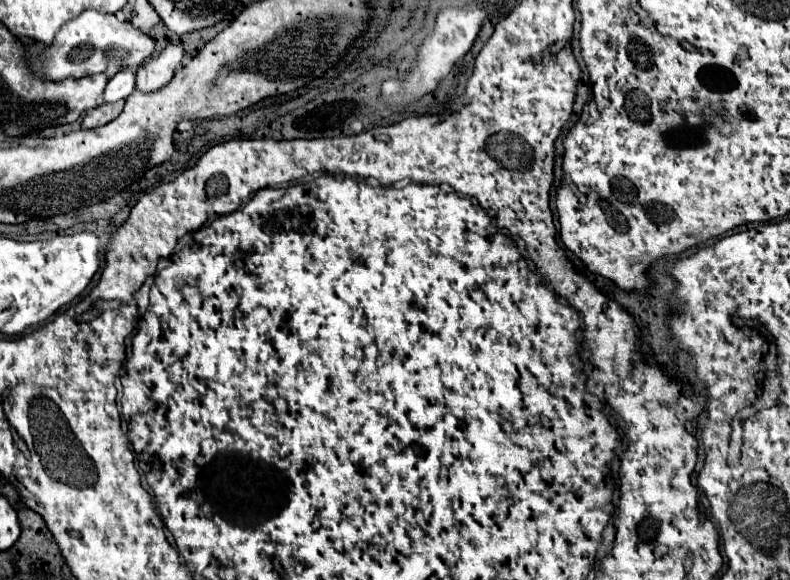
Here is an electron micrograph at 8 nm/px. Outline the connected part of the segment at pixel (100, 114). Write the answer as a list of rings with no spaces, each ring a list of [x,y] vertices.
[[[123,101],[103,103],[103,105],[95,107],[93,111],[87,111],[87,113],[85,113],[85,117],[83,117],[83,121],[81,121],[81,127],[83,127],[83,129],[101,127],[101,125],[113,121],[121,111],[123,111]]]

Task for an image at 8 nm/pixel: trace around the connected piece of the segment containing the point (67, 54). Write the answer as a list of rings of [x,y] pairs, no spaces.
[[[87,9],[73,21],[65,23],[55,35],[53,45],[43,55],[45,77],[51,81],[61,81],[67,77],[81,79],[93,73],[139,67],[145,59],[153,55],[153,51],[155,51],[155,41],[143,31],[135,29],[131,23],[119,21],[115,15]]]

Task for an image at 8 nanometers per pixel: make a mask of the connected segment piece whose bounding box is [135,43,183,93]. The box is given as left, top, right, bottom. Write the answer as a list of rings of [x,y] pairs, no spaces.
[[[169,43],[155,59],[151,57],[145,65],[141,65],[137,69],[135,89],[151,93],[151,91],[165,87],[173,79],[173,73],[177,69],[177,65],[181,63],[181,57],[183,57],[181,45]]]

